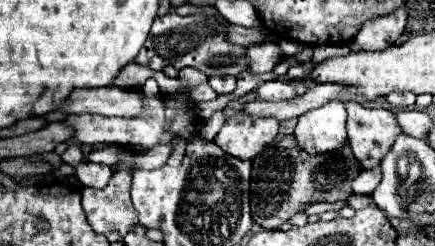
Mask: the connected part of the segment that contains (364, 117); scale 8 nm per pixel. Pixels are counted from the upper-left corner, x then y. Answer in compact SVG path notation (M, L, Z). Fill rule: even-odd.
M346 102L348 110L348 140L362 170L372 170L382 164L382 158L392 148L396 136L402 134L394 114L384 108L364 108L356 102Z

